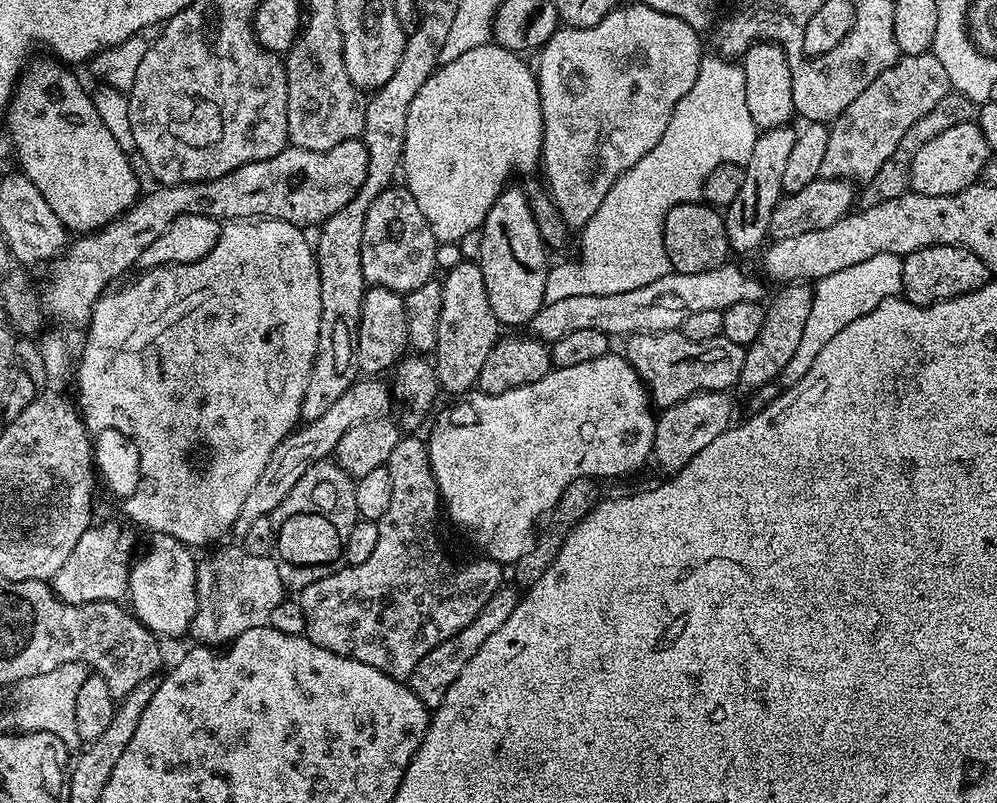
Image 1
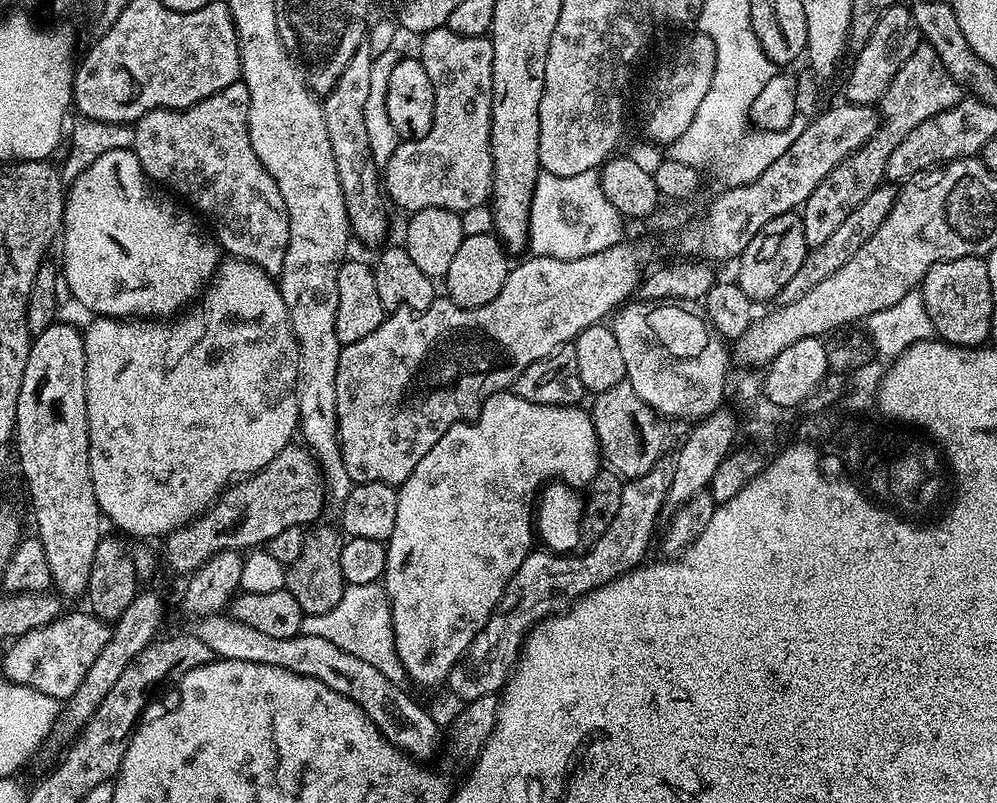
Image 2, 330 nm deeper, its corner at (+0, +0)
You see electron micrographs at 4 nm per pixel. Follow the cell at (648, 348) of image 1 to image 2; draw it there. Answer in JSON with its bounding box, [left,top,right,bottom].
[590,383,661,481]

